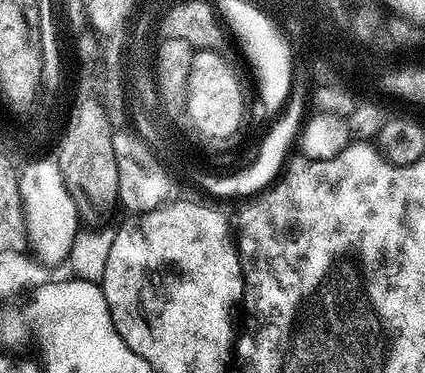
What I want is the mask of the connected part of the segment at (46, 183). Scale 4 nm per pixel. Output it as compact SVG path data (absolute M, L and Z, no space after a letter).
M55 159L34 160L26 169L18 172L18 185L22 209L26 215L26 243L33 259L41 265L65 265L72 250L73 240L80 231L76 202L62 181L60 167Z

